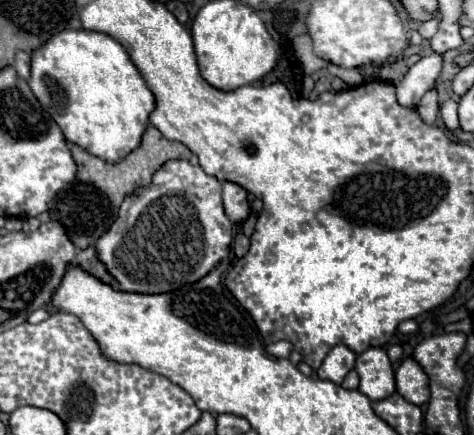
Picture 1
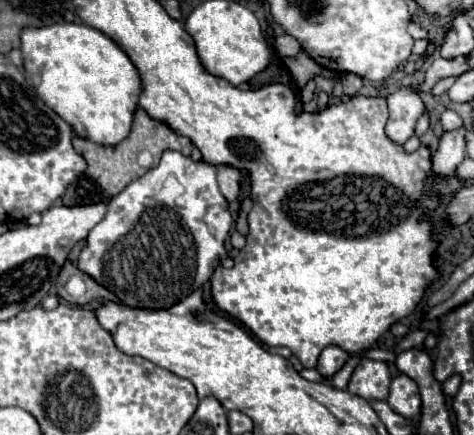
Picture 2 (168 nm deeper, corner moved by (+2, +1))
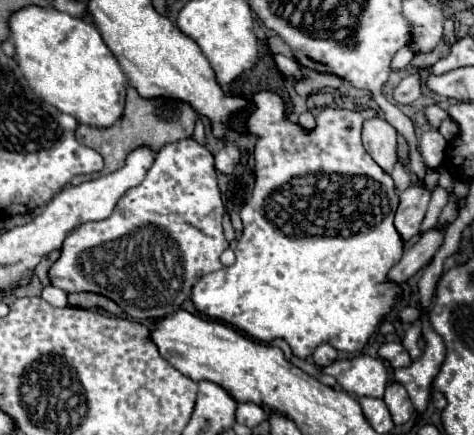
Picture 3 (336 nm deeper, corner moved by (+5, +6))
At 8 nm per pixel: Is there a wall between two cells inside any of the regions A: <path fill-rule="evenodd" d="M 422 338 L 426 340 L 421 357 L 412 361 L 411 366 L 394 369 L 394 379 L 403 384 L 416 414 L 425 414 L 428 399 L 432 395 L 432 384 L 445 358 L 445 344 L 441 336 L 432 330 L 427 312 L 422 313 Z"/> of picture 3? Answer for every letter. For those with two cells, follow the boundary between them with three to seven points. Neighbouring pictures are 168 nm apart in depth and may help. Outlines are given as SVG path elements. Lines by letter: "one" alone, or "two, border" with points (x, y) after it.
A: one

